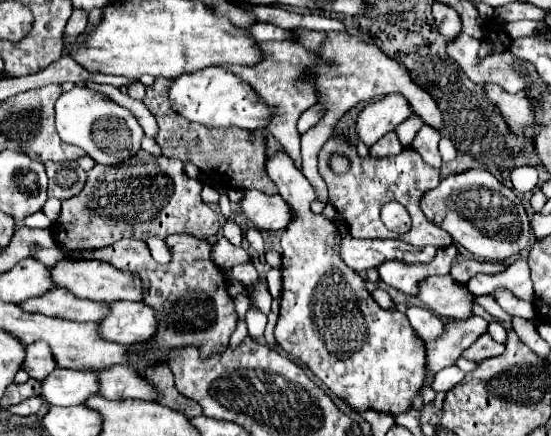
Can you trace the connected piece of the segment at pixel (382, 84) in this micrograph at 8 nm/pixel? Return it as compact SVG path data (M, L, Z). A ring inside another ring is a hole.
M303 27L291 29L291 33L293 33L295 43L303 45L307 51L315 53L319 59L319 63L315 63L311 67L311 73L307 77L297 79L297 87L311 85L315 89L317 105L323 107L321 121L315 127L311 127L307 133L301 135L301 155L303 155L301 171L309 179L309 183L315 187L317 201L321 201L321 203L329 201L327 185L323 183L323 177L317 171L317 153L323 147L323 143L333 135L337 121L359 101L367 101L371 97L381 97L381 95L389 95L389 93L401 93L409 101L415 115L419 115L427 125L441 129L441 111L437 109L433 97L419 85L411 83L407 69L401 63L387 57L375 45L369 45L349 33L335 33L335 31L325 33L325 31L311 31L311 29L303 29Z

